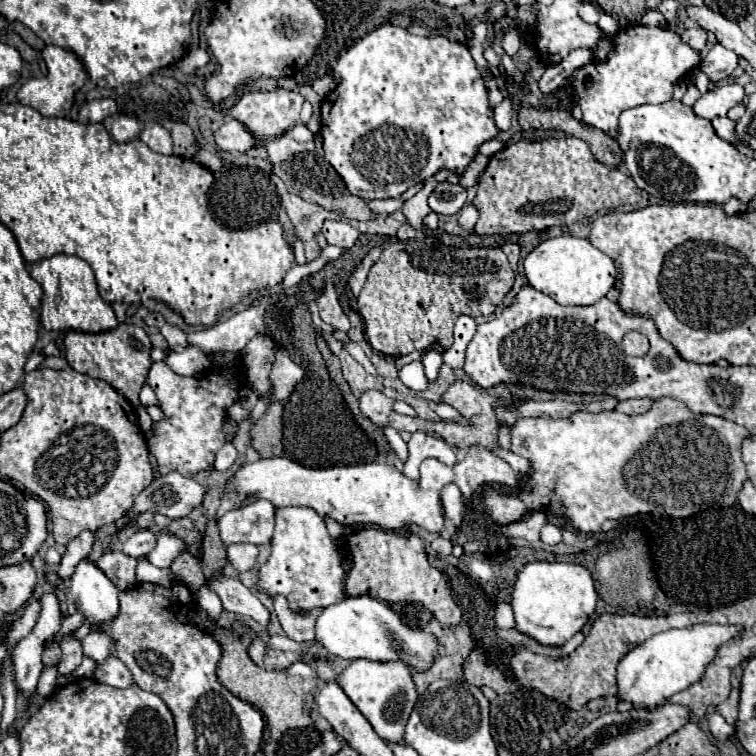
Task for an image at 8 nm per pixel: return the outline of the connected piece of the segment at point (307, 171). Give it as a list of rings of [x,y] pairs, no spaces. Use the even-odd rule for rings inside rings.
[[[315,152],[295,154],[293,158],[289,158],[281,164],[275,164],[273,172],[285,182],[285,186],[291,194],[297,194],[307,202],[313,202],[313,204],[319,204],[325,210],[337,212],[339,216],[343,216],[347,220],[371,220],[373,218],[373,212],[369,210],[369,206],[361,198],[353,196],[347,190],[341,176],[335,172],[335,168],[329,162],[325,162],[321,156],[317,156]]]

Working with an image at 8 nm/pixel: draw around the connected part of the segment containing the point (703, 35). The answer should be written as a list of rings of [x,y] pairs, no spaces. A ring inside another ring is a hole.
[[[689,28],[681,34],[681,40],[685,44],[689,44],[691,48],[695,48],[697,52],[701,52],[705,48],[705,42],[707,42],[707,32],[703,28]]]

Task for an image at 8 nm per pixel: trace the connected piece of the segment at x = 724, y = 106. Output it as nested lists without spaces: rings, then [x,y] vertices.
[[[729,84],[729,86],[721,86],[717,90],[707,90],[705,94],[701,94],[701,98],[693,104],[693,112],[699,118],[707,118],[713,120],[715,116],[725,116],[729,108],[733,108],[735,104],[739,104],[743,100],[745,92],[741,86],[737,84]]]

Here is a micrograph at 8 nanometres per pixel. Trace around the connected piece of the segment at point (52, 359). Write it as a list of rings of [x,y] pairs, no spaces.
[[[47,356],[39,368],[53,368],[53,370],[63,370],[63,368],[69,368],[67,366],[67,360],[61,358],[61,356]]]

